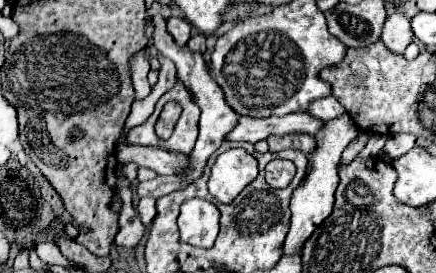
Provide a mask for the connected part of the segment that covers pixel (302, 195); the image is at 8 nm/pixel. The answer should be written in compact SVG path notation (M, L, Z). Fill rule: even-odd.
M345 115L345 117L339 117L337 121L327 121L325 123L325 129L321 129L321 133L317 133L317 149L315 153L311 153L309 157L309 165L307 165L307 175L303 179L303 183L293 191L293 197L291 197L291 211L293 211L293 217L291 217L291 229L287 233L287 239L285 239L285 253L295 253L301 249L301 245L309 239L309 235L317 229L317 225L321 225L321 221L325 217L331 215L331 209L333 209L333 201L335 201L335 189L337 189L337 183L339 183L339 159L341 159L341 153L343 149L355 139L357 135L357 127L353 125L351 117Z

